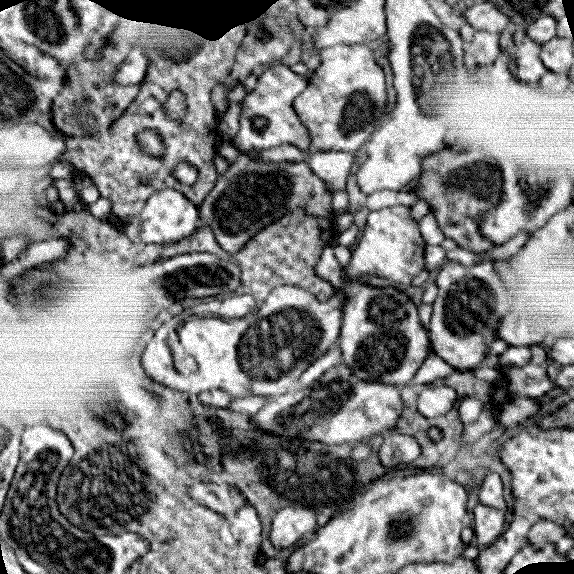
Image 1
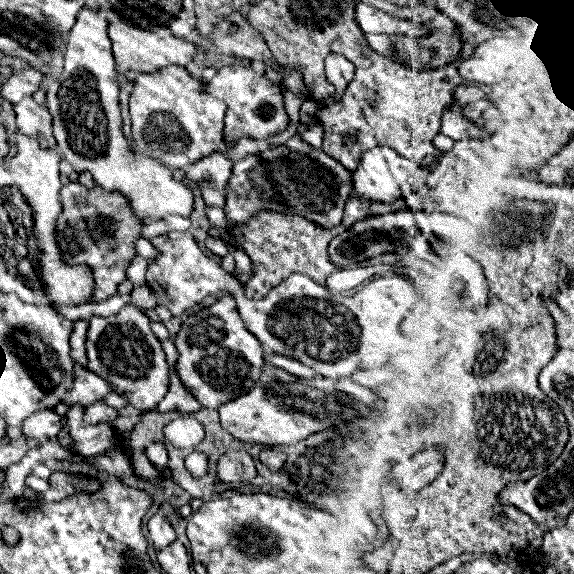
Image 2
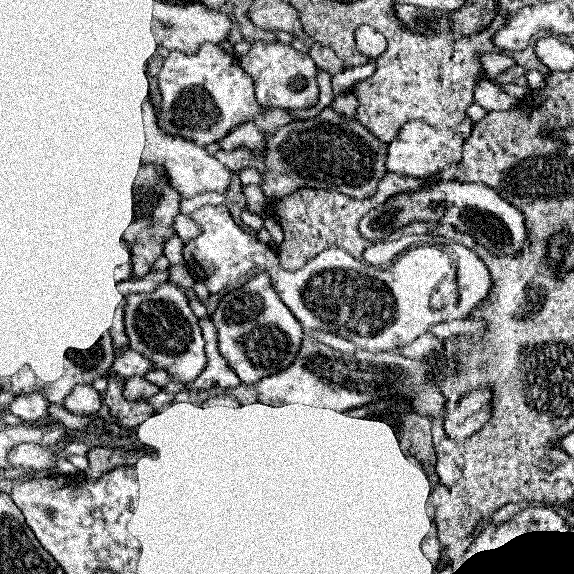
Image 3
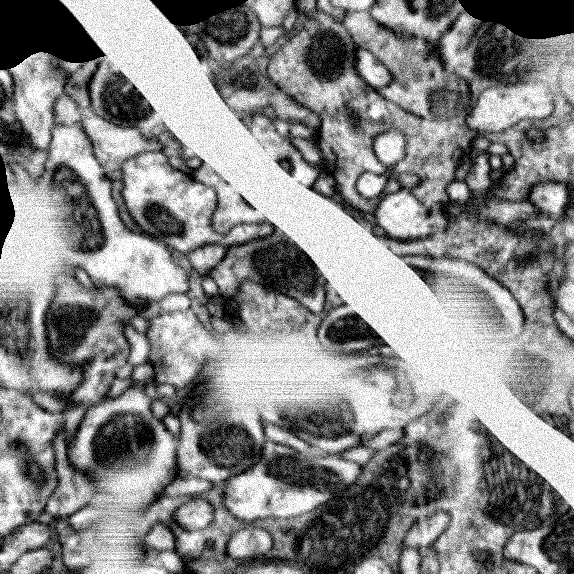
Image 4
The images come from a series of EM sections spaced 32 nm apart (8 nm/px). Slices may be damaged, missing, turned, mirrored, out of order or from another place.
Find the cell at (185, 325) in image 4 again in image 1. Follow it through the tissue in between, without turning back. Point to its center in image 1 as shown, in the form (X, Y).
(394, 246)

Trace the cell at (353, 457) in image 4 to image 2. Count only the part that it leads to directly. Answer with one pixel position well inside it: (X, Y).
(369, 379)

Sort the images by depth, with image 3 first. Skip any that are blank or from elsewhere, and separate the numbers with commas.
3, 2, 1, 4

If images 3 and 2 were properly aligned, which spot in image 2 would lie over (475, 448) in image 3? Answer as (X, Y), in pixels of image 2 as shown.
(428, 500)

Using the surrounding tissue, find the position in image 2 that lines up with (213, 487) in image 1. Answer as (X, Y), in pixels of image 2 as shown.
(415, 463)

